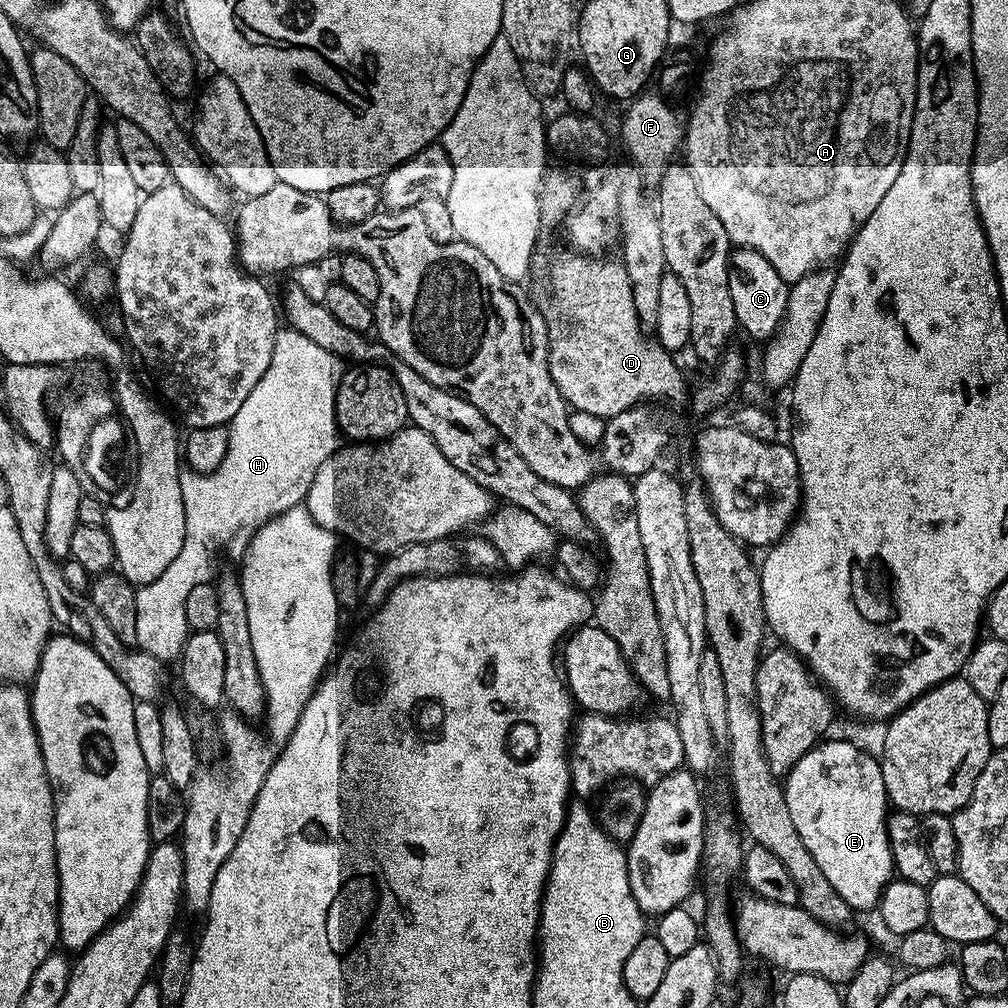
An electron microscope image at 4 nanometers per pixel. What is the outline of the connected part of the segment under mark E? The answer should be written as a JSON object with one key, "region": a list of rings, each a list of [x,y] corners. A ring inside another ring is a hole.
{"region":[[[825,739],[802,754],[798,762],[789,771],[783,781],[786,806],[790,806],[790,818],[794,827],[802,837],[802,843],[814,862],[822,866],[822,874],[830,881],[830,886],[842,894],[842,898],[853,910],[860,908],[875,909],[880,903],[880,898],[894,879],[892,867],[892,851],[888,841],[888,817],[890,805],[886,786],[882,782],[880,761],[875,755],[863,752],[856,744],[848,740]]]}

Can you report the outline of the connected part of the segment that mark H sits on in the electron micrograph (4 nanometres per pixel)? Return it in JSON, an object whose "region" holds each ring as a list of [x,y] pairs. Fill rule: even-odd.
{"region":[[[289,326],[277,331],[274,354],[270,354],[266,374],[262,374],[258,386],[250,390],[246,402],[242,402],[238,414],[234,414],[232,423],[227,425],[229,444],[221,464],[212,472],[203,474],[191,470],[180,473],[182,506],[186,510],[186,538],[182,542],[182,550],[178,550],[178,558],[174,558],[174,562],[154,578],[154,582],[139,585],[136,589],[136,647],[141,652],[161,662],[175,661],[190,635],[186,622],[186,598],[194,586],[211,581],[217,575],[216,547],[225,548],[236,558],[243,557],[253,534],[263,524],[305,503],[310,482],[314,482],[314,474],[318,474],[318,466],[322,466],[322,462],[335,454],[342,444],[342,433],[336,424],[336,395],[345,371],[343,360],[310,341],[305,334]]]}

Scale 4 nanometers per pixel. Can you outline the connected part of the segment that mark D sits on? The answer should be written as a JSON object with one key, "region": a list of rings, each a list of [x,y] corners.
{"region":[[[571,254],[572,256],[560,256],[556,261],[553,262],[552,265],[548,268],[548,284],[552,289],[548,292],[548,308],[546,307],[546,316],[548,319],[548,369],[550,370],[550,384],[551,387],[557,388],[557,390],[562,394],[562,398],[564,399],[564,403],[568,405],[569,409],[575,411],[586,411],[588,414],[594,414],[601,416],[603,418],[611,418],[613,416],[617,416],[618,414],[622,414],[626,410],[630,410],[631,408],[637,407],[641,402],[660,402],[656,400],[669,400],[672,404],[680,404],[685,403],[686,400],[686,392],[684,396],[684,376],[680,373],[680,368],[676,365],[677,357],[673,355],[673,353],[667,352],[665,348],[662,347],[659,340],[655,338],[649,338],[647,340],[644,337],[644,332],[646,332],[645,325],[641,324],[640,319],[638,318],[638,310],[634,310],[634,290],[630,290],[630,278],[626,274],[626,270],[624,269],[623,263],[619,259],[616,260],[604,260],[608,258],[601,258],[596,254]]]}

